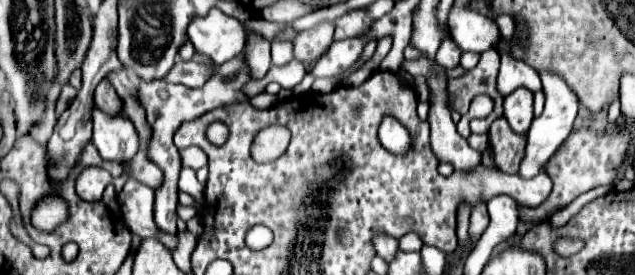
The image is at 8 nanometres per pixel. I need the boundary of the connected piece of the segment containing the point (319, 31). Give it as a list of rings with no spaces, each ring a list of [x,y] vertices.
[[[321,22],[305,32],[299,32],[293,40],[293,56],[303,64],[315,64],[333,44],[333,22]]]

